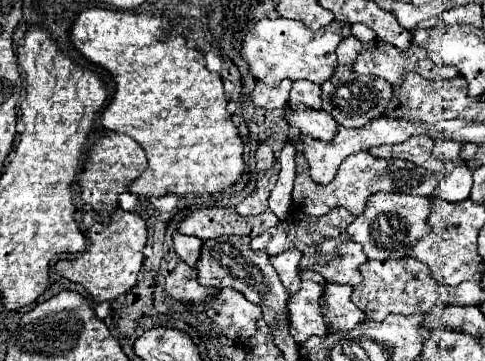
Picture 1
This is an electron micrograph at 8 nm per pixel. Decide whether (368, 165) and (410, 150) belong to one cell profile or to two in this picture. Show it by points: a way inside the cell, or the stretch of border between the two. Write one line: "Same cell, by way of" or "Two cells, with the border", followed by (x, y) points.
Two cells, with the border (368, 151), (377, 159), (395, 158), (413, 162), (416, 166), (421, 166), (432, 172), (444, 172)

